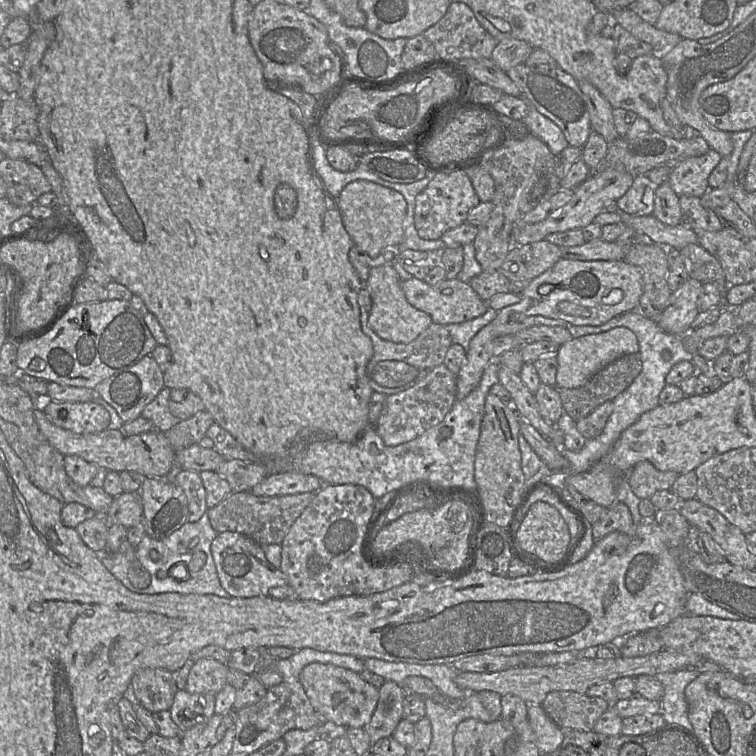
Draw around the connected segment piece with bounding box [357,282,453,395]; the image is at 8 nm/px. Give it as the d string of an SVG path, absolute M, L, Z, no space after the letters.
M366 282L361 283L357 300L361 330L371 339L374 349L373 356L366 367L367 378L374 392L391 395L407 390L418 383L431 369L443 364L445 355L453 343L451 335L444 325L432 322L409 343L388 341L378 336L368 324L372 300Z

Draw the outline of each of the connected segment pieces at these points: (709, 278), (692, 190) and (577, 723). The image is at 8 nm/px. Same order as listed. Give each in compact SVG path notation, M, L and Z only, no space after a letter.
M699 243L689 244L680 250L685 268L690 278L705 282L714 282L728 288L726 277L719 261Z
M712 148L704 155L689 157L671 168L667 182L678 196L701 197L709 189L708 177L721 157Z
M555 691L546 696L541 706L562 729L590 732L611 704L603 698L590 697L585 693Z

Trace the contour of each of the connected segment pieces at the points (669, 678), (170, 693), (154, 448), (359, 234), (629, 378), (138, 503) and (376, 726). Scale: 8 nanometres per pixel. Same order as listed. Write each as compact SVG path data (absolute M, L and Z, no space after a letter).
M683 669L655 675L664 687L661 699L661 714L668 725L678 725L692 732L688 718L688 704L685 697L687 685L699 675L694 669Z
M142 668L131 679L139 705L151 713L170 710L179 690L172 672L162 668Z
M34 409L35 421L48 442L63 456L74 455L94 463L99 469L121 473L134 471L145 478L171 478L176 470L176 451L164 433L158 430L134 436L125 436L120 430L77 434L51 423L42 410Z
M358 179L348 183L336 201L349 236L354 244L370 257L377 257L383 249L396 248L401 243L407 202L400 192L368 180Z
M638 353L629 354L610 363L594 374L584 385L577 388L562 388L555 386L565 412L576 422L588 416L601 404L614 400L620 393L640 375L642 371L642 359Z
M123 492L115 497L109 510L102 517L108 524L120 524L127 529L142 524L143 508L140 492Z
M386 681L379 688L379 700L375 711L370 722L363 727L371 745L382 738L392 736L403 719L403 702L406 696L406 689L392 681Z

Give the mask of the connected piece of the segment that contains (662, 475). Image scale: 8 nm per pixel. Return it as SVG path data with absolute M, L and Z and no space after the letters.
M641 461L630 472L628 483L641 500L650 499L657 491L670 489L678 476L673 471L659 471L649 461Z

